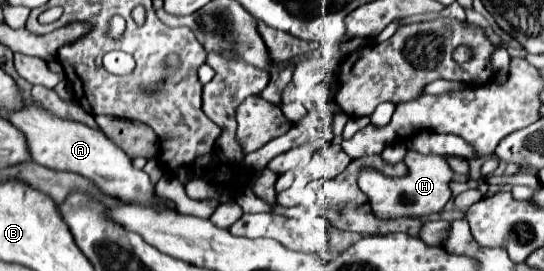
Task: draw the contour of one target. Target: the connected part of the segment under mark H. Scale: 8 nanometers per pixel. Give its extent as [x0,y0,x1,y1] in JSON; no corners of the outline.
[358,151,468,219]

